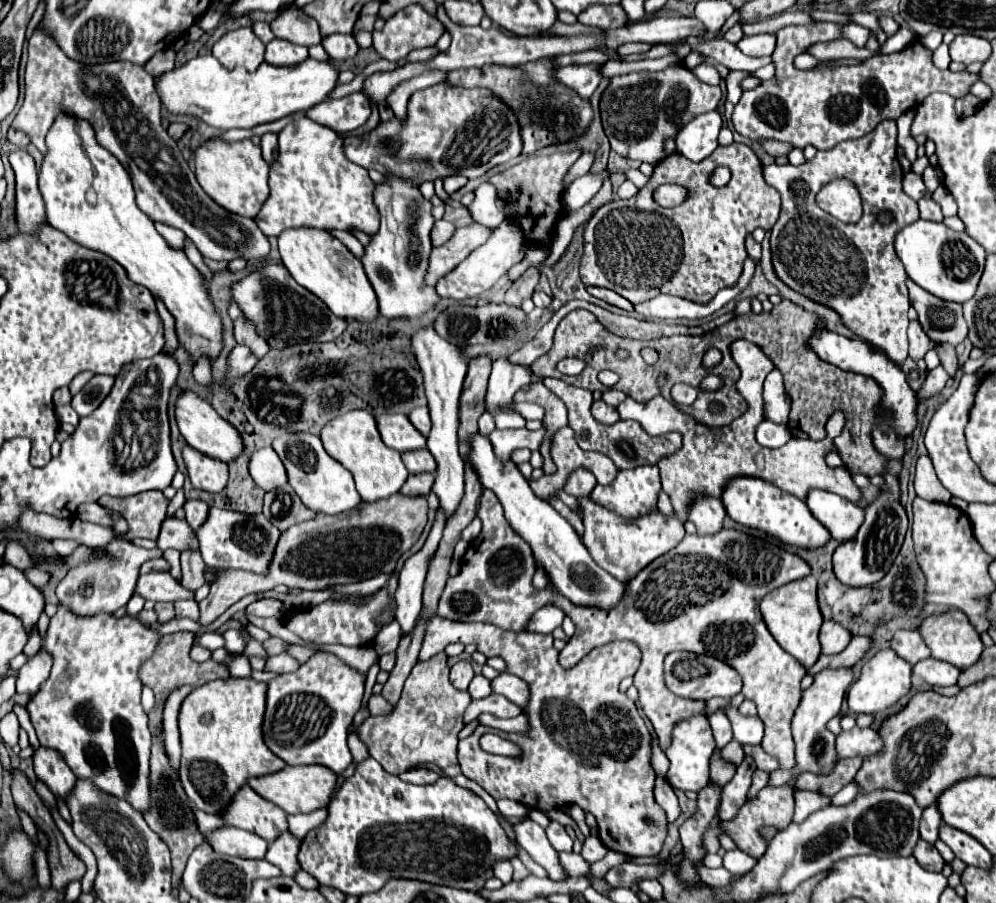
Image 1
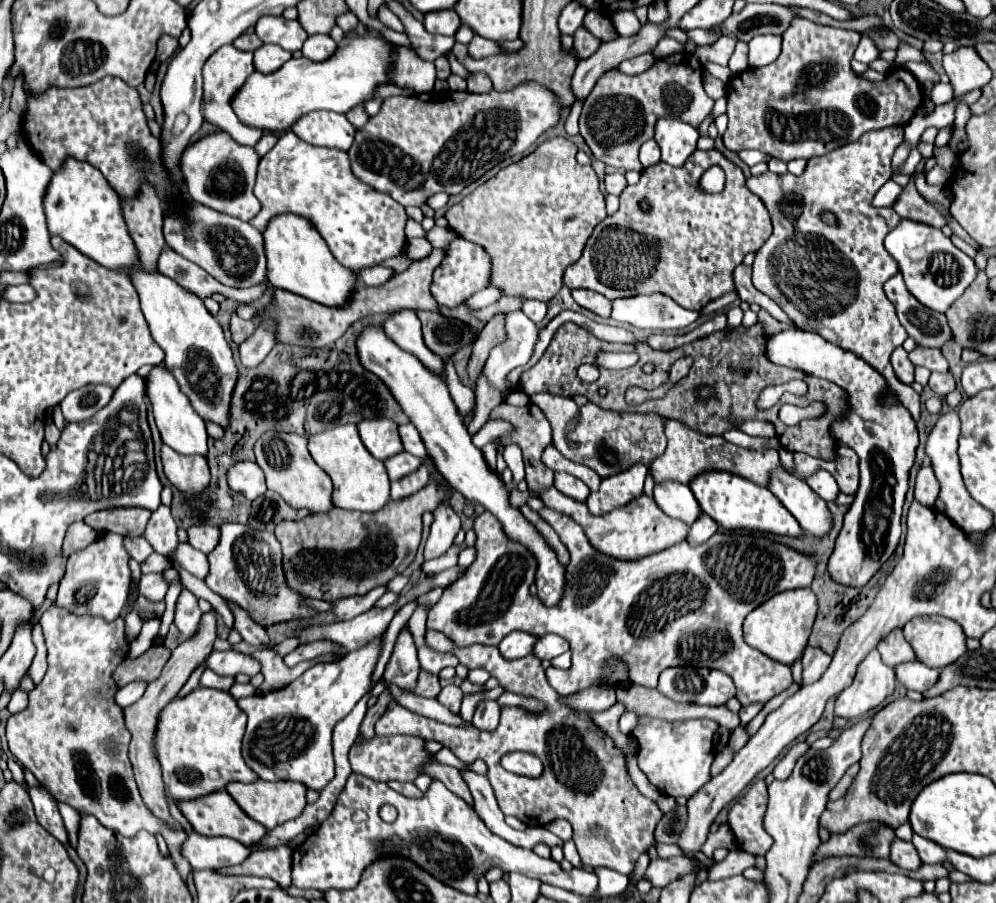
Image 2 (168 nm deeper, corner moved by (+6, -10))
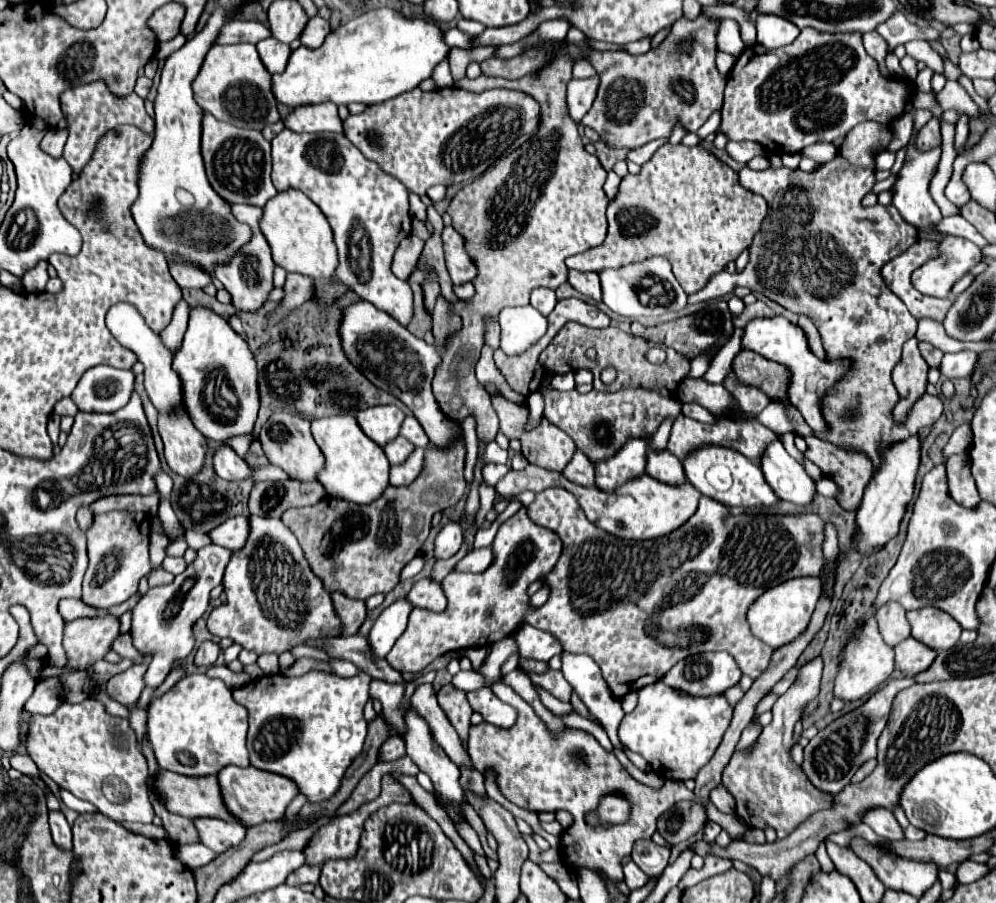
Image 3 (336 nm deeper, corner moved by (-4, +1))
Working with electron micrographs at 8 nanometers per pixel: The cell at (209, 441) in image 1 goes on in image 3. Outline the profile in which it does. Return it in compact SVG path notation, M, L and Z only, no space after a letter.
M116 303L106 315L106 325L116 337L116 341L134 351L138 361L144 363L144 387L158 413L170 415L170 411L186 411L182 403L182 381L178 379L178 373L172 367L172 353L168 347L164 347L162 339L156 333L152 333L152 329L144 323L136 307L132 307L130 303Z

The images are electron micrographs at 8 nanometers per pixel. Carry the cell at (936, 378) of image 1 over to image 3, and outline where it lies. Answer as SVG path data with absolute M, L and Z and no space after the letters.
M960 351L960 353L946 353L940 363L940 373L948 379L964 379L972 377L976 363L974 351Z

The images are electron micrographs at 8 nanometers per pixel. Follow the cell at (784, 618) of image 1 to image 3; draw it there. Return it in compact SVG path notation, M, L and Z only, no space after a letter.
M798 577L798 579L788 579L774 589L764 591L748 609L748 623L752 633L764 641L766 645L778 649L786 643L792 643L806 631L810 623L810 615L814 613L814 607L822 595L822 581L820 577Z

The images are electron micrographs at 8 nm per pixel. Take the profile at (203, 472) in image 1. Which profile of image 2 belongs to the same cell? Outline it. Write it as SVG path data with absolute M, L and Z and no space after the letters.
M162 446L162 466L166 478L176 486L180 492L196 492L208 486L210 470L204 456L184 456L172 450L170 446Z

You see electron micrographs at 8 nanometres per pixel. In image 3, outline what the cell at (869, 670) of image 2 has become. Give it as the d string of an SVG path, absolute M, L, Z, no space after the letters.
M868 619L860 637L846 643L840 655L834 695L842 701L858 701L870 695L874 689L878 689L894 671L894 649L884 643L876 619Z

